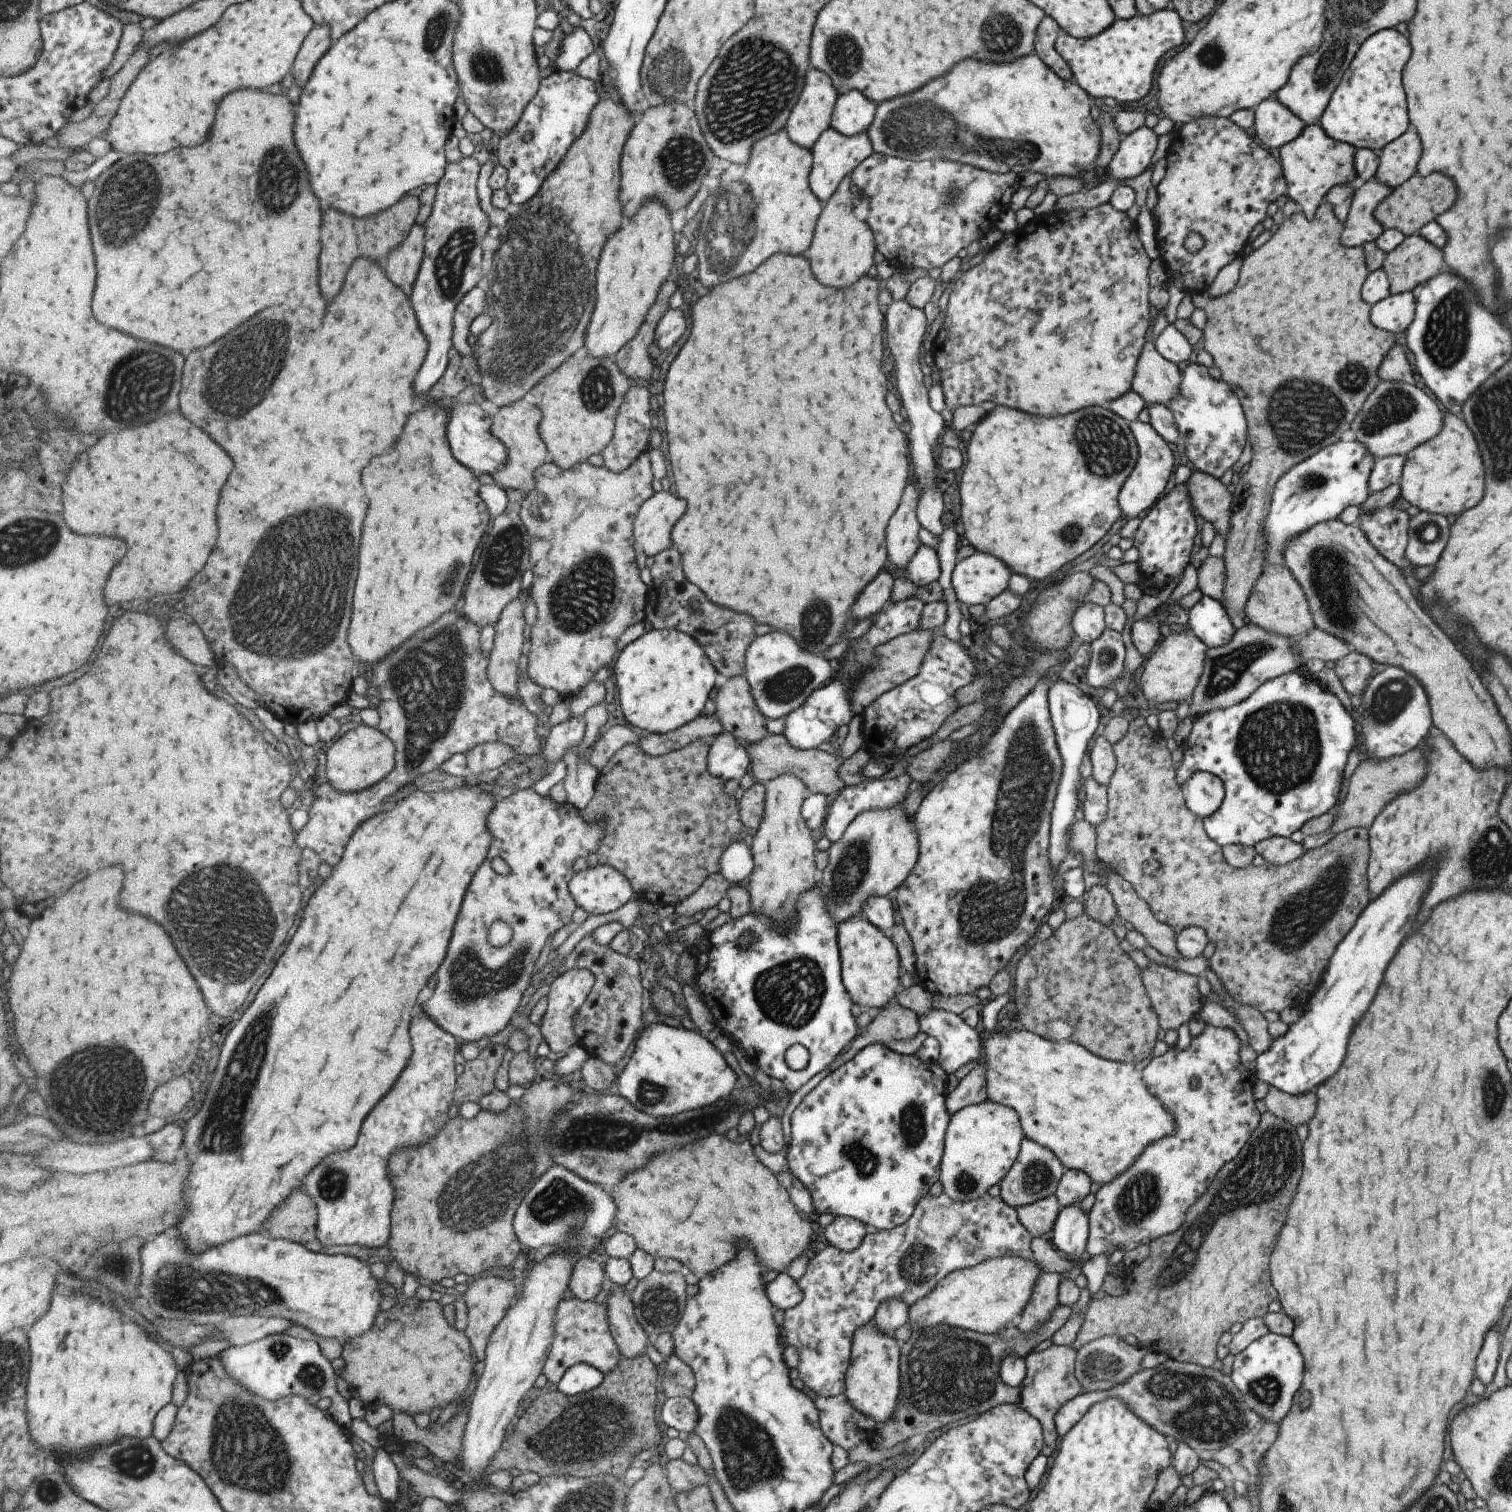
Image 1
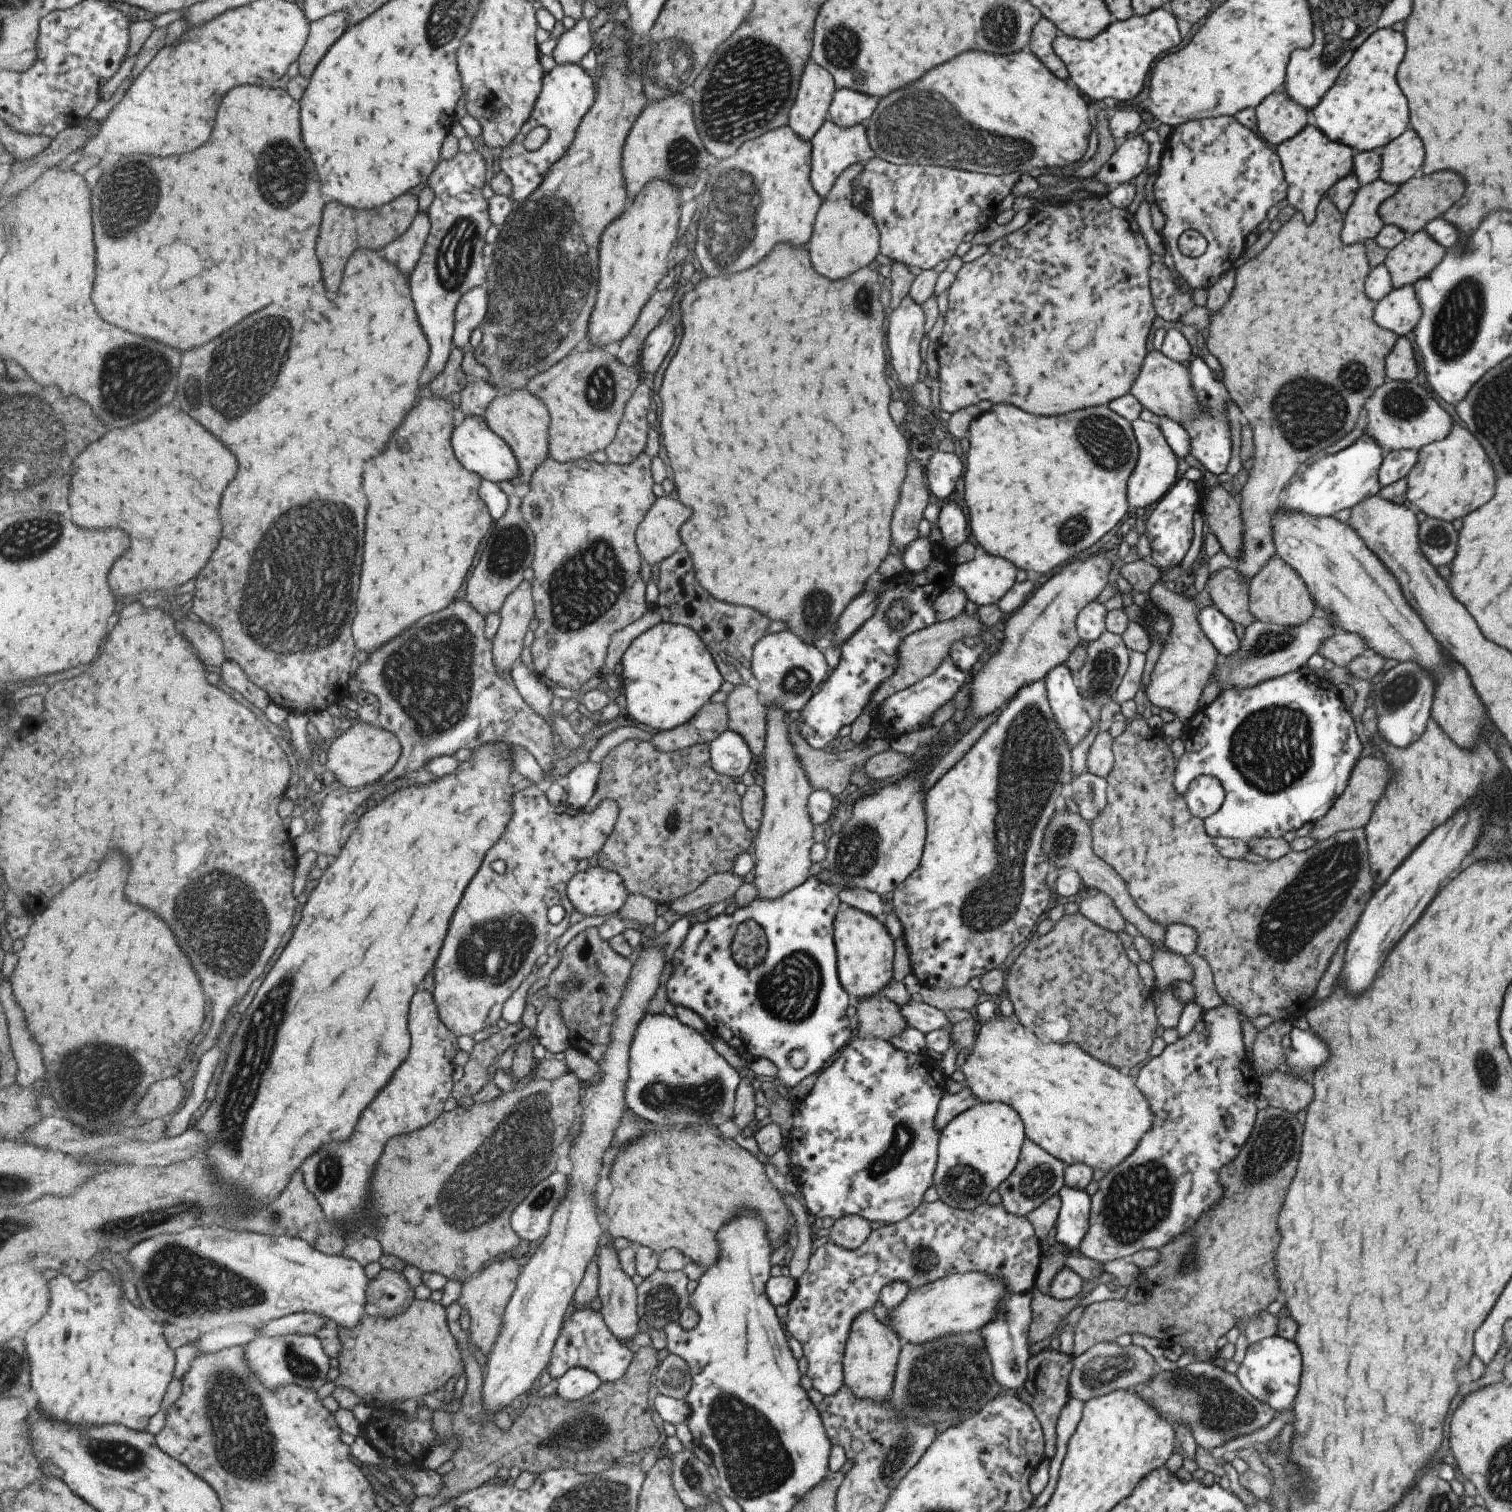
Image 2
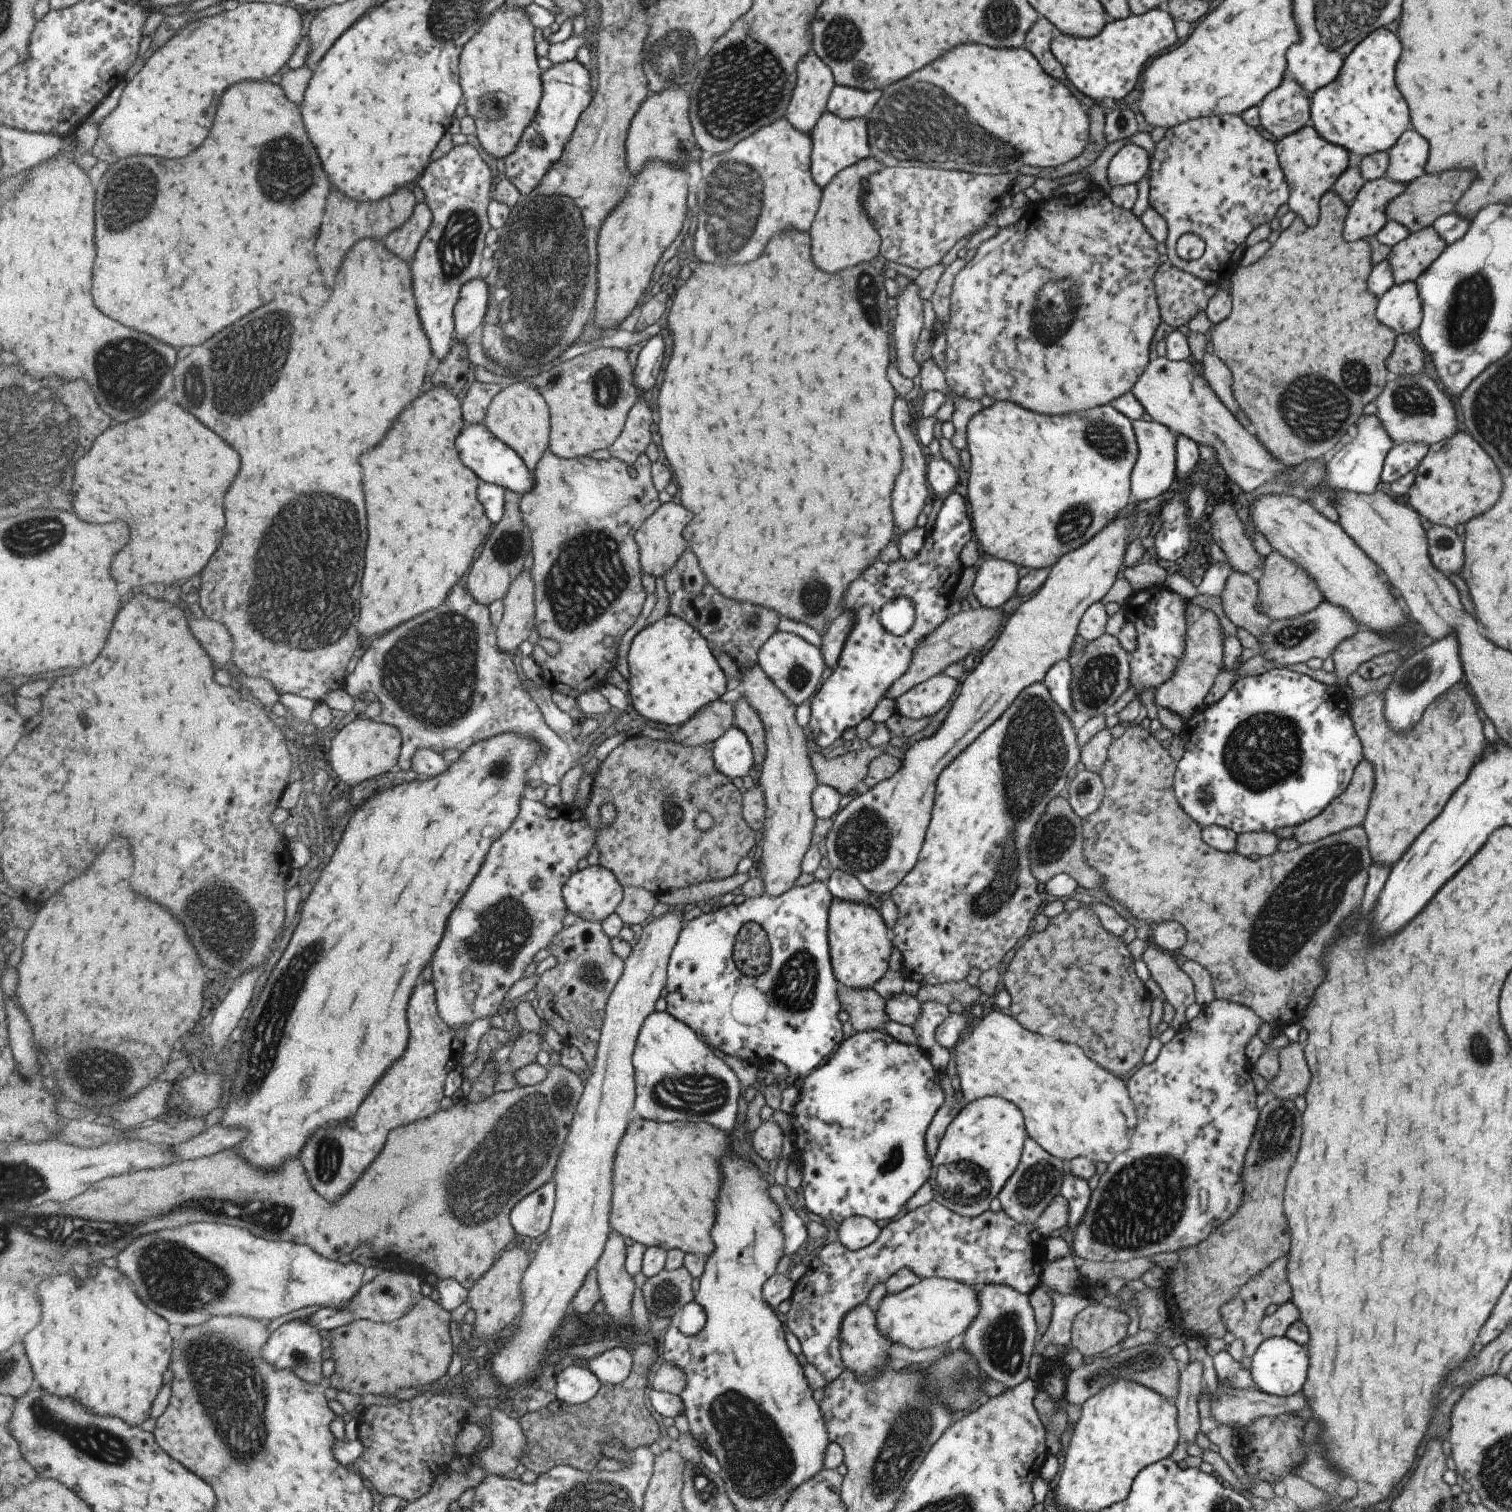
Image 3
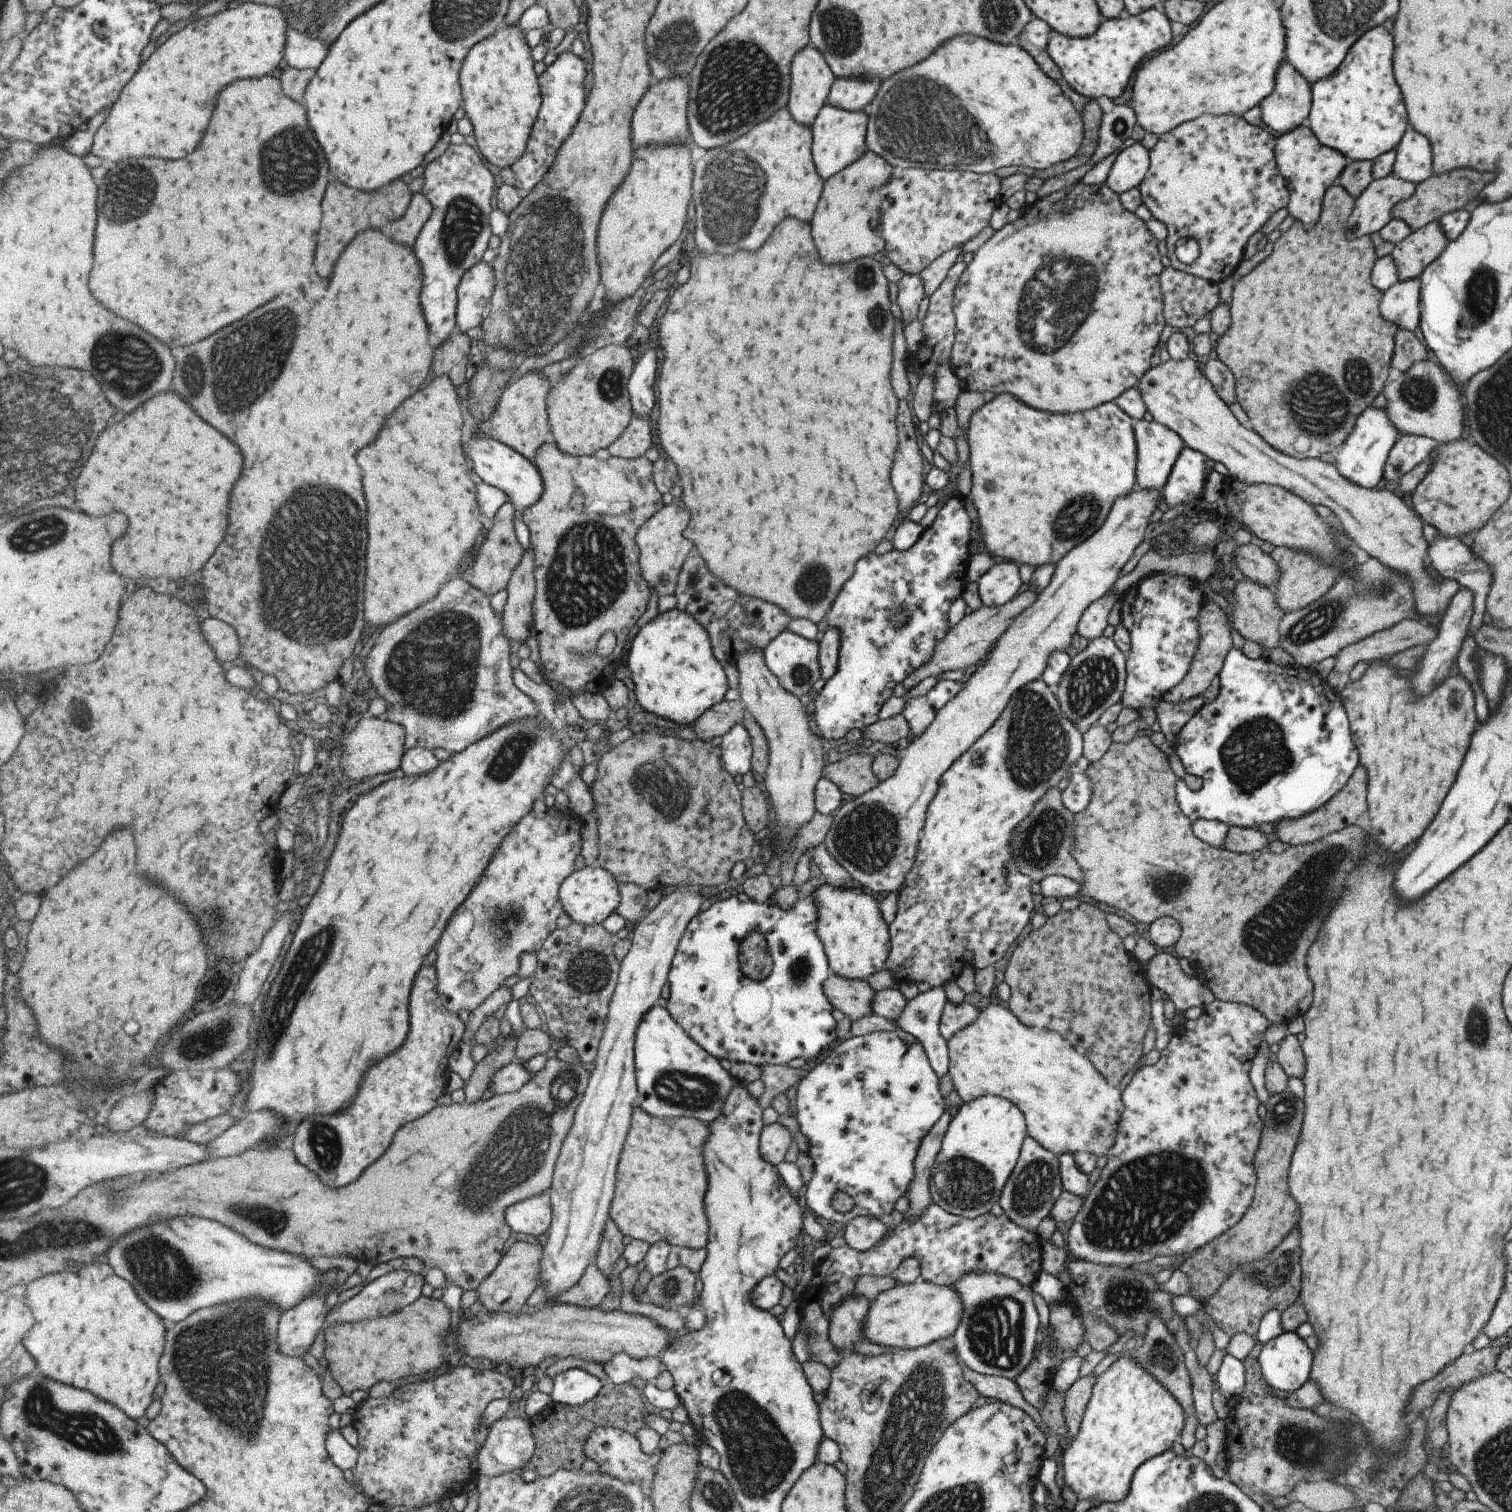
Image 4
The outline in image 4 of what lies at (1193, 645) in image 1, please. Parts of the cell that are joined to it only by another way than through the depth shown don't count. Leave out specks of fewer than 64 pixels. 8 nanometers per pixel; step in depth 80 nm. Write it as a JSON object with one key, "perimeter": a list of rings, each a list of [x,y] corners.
{"perimeter":[[[1213,601],[1206,602],[1198,612],[1198,639],[1200,642],[1196,648],[1196,654],[1193,655],[1192,663],[1190,664],[1187,674],[1179,681],[1171,690],[1167,690],[1159,698],[1163,702],[1171,702],[1171,704],[1177,704],[1195,695],[1201,694],[1209,682],[1220,673],[1224,658],[1226,654],[1231,650],[1231,634],[1229,628],[1231,622],[1228,623],[1229,616],[1225,615],[1221,608]]]}

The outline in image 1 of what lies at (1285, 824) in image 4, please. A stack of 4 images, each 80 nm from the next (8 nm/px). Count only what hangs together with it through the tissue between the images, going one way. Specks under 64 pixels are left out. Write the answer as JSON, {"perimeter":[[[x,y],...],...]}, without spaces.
{"perimeter":[[[1411,750],[1403,756],[1395,756],[1389,760],[1363,759],[1354,769],[1349,782],[1347,782],[1345,796],[1333,813],[1333,821],[1328,830],[1335,835],[1355,827],[1368,830],[1372,820],[1385,804],[1389,803],[1400,792],[1416,787],[1421,779],[1424,779],[1423,764],[1425,764],[1425,760],[1419,754],[1419,750]]]}

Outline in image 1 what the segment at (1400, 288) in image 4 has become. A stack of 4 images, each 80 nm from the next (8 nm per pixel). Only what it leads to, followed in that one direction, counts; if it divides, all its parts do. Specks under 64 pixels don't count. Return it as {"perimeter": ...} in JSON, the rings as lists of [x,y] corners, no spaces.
{"perimeter":[[[1411,291],[1389,293],[1371,306],[1373,326],[1393,334],[1401,334],[1411,324],[1414,317],[1415,301]]]}

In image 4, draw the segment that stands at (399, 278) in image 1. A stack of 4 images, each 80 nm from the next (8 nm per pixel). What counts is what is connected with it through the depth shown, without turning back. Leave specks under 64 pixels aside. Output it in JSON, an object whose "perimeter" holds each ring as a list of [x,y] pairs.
{"perimeter":[[[422,191],[415,193],[405,216],[391,224],[391,236],[405,244],[415,244],[417,236],[423,230],[425,223],[431,218],[433,203]]]}

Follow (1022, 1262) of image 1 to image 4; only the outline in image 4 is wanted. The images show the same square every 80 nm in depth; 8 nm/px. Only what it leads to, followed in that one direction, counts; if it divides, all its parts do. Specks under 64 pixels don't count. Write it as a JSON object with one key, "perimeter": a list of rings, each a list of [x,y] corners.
{"perimeter":[[[921,1279],[911,1284],[895,1284],[893,1288],[879,1292],[875,1300],[869,1303],[869,1310],[861,1324],[861,1336],[868,1343],[877,1346],[890,1346],[899,1349],[921,1348],[935,1344],[939,1340],[948,1340],[955,1334],[963,1306],[957,1296],[959,1292],[945,1284],[934,1284]]]}

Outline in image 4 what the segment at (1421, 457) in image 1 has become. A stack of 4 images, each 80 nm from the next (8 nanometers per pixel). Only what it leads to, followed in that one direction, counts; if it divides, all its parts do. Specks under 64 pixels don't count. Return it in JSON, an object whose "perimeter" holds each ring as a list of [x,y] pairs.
{"perimeter":[[[1460,438],[1444,445],[1437,444],[1431,452],[1430,471],[1406,498],[1420,520],[1433,526],[1441,536],[1461,538],[1467,532],[1479,530],[1509,496],[1505,468],[1483,450]]]}

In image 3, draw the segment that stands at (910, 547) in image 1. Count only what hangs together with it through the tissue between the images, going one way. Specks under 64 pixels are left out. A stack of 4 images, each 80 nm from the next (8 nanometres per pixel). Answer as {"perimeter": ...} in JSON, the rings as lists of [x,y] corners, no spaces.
{"perimeter":[[[903,397],[895,398],[893,404],[893,428],[901,440],[901,472],[897,480],[893,482],[893,492],[891,492],[891,510],[895,518],[895,527],[899,530],[899,536],[913,530],[916,526],[917,516],[925,503],[929,502],[928,486],[926,484],[925,458],[922,455],[924,449],[919,444],[919,438],[913,428],[913,419],[909,416],[911,404]]]}

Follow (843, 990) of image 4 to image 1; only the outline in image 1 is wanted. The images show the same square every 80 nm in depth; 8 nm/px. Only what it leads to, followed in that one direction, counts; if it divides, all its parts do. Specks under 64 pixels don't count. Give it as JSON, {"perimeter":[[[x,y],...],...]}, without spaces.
{"perimeter":[[[893,1001],[871,1013],[871,1022],[862,1027],[860,1034],[855,1035],[847,1048],[839,1052],[833,1062],[823,1068],[823,1071],[835,1070],[849,1061],[866,1044],[884,1043],[893,1039],[905,1040],[915,1036],[919,1031],[916,1014]]]}

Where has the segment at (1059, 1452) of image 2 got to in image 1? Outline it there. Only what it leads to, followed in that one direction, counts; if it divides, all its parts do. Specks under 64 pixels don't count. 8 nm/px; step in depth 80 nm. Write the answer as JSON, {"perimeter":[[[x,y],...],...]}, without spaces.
{"perimeter":[[[1169,1359],[1159,1366],[1141,1369],[1109,1390],[1079,1394],[1068,1400],[1054,1416],[1054,1427],[1059,1438],[1077,1424],[1092,1404],[1107,1397],[1123,1401],[1138,1419],[1149,1423],[1170,1443],[1181,1441],[1195,1451],[1219,1450],[1247,1434],[1251,1428],[1261,1426],[1264,1420],[1244,1403],[1230,1376],[1223,1375],[1219,1369]]]}

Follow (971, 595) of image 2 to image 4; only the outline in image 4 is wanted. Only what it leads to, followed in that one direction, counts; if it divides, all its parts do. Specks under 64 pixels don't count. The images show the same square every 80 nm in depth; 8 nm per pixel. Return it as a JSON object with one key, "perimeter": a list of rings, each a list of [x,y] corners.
{"perimeter":[[[1012,562],[993,564],[976,582],[978,600],[985,607],[1002,606],[1012,600],[1022,584],[1018,568]]]}

